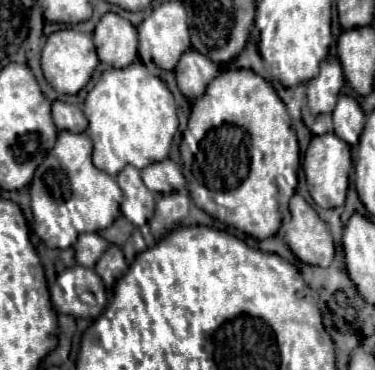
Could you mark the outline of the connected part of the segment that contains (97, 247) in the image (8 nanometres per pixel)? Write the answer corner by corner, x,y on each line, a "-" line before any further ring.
83,233
77,243
75,243
75,259
79,265
85,267
93,267
97,263
97,259
103,255
103,251
107,249
107,241
97,233

